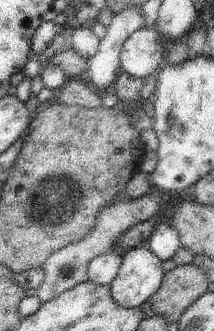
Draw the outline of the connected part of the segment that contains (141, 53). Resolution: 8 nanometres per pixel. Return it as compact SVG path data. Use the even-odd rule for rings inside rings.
M152 27L134 31L120 51L121 72L145 79L155 74L165 62L166 47L162 36Z

